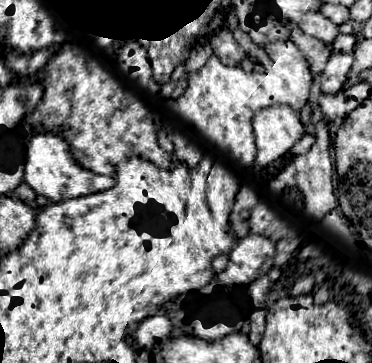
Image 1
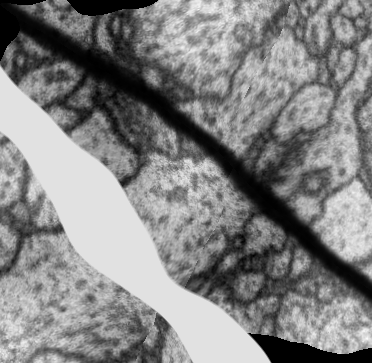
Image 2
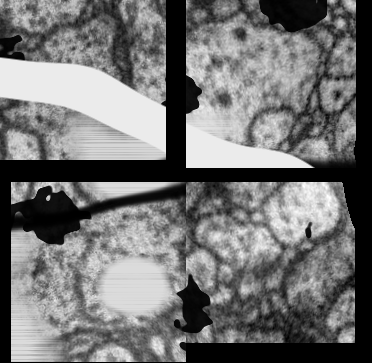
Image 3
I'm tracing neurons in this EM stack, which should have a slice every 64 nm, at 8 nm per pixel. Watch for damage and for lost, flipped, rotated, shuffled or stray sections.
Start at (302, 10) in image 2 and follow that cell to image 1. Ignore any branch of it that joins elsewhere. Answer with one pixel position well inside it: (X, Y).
(266, 31)

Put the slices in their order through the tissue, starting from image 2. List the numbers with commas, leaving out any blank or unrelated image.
2, 1, 3

